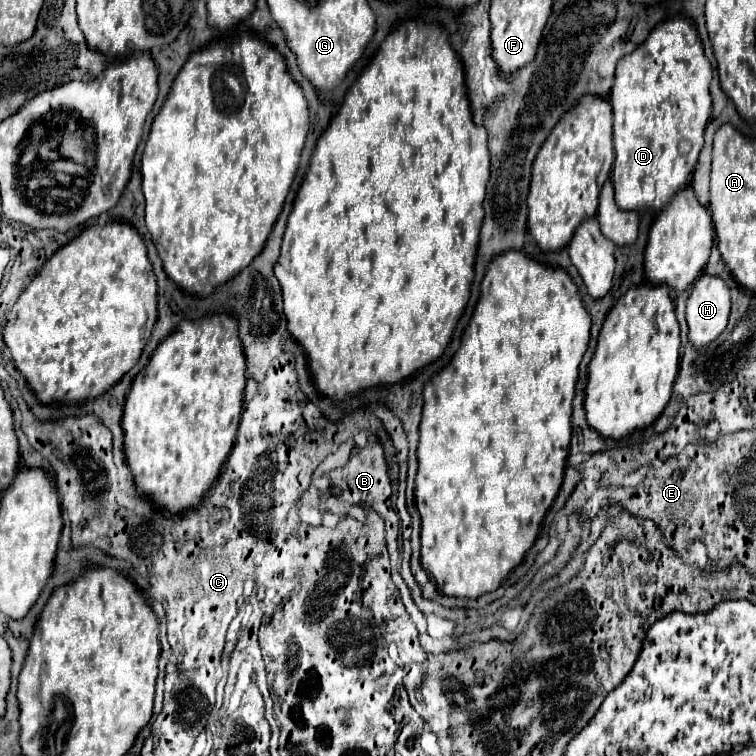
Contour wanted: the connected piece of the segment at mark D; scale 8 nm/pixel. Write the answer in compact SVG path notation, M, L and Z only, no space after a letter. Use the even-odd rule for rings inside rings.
M678 16L674 20L662 22L650 32L650 36L628 56L618 62L614 86L610 90L610 106L614 114L612 134L614 134L614 170L612 182L616 190L616 204L622 210L656 208L662 210L670 198L688 184L688 176L694 170L700 148L704 144L704 128L710 120L712 98L708 92L712 80L710 62L704 56L704 44L690 18ZM682 142L690 144L688 154L682 154Z

